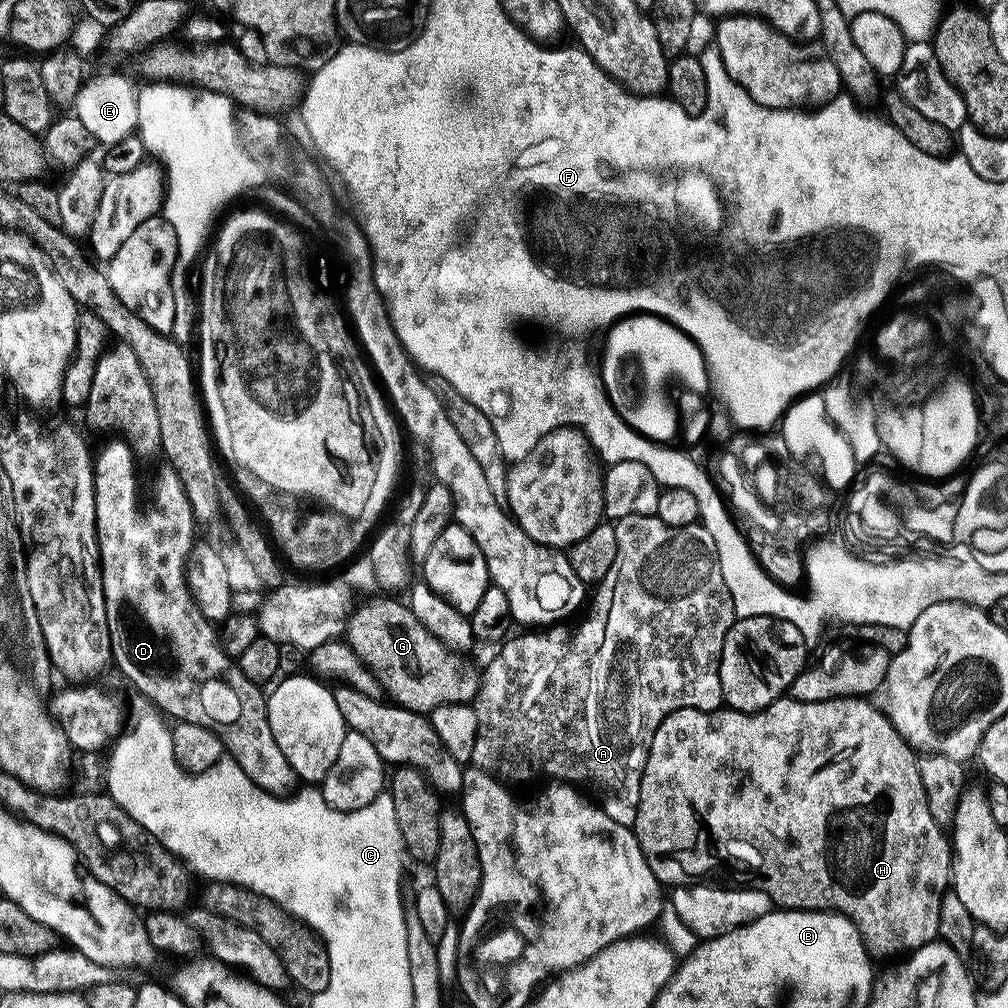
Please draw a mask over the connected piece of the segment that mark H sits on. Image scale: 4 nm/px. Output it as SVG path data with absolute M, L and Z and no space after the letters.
M855 696L822 702L781 698L758 712L703 712L697 708L679 708L661 722L652 739L652 745L648 747L636 807L636 841L661 885L679 885L684 868L692 868L696 864L696 843L704 844L709 840L722 859L729 860L732 864L745 864L760 875L754 880L755 887L765 892L772 899L773 905L798 912L840 913L858 930L869 957L896 956L899 952L908 954L923 944L933 943L939 937L939 907L942 906L942 898L949 887L954 863L949 837L947 840L936 825L936 816L932 813L935 811L928 802L928 791L924 789L922 768L920 772L916 759L917 753L901 738L896 727L877 711L875 705L867 699Z

